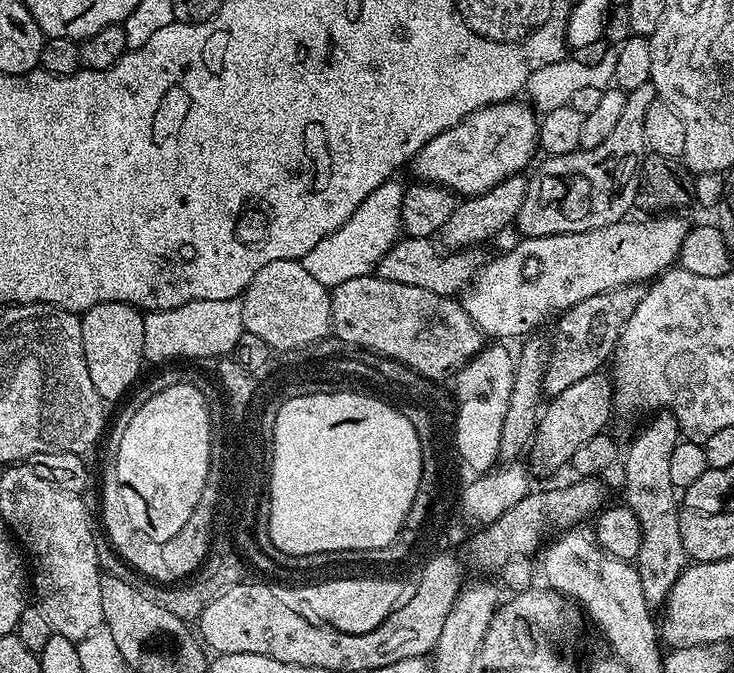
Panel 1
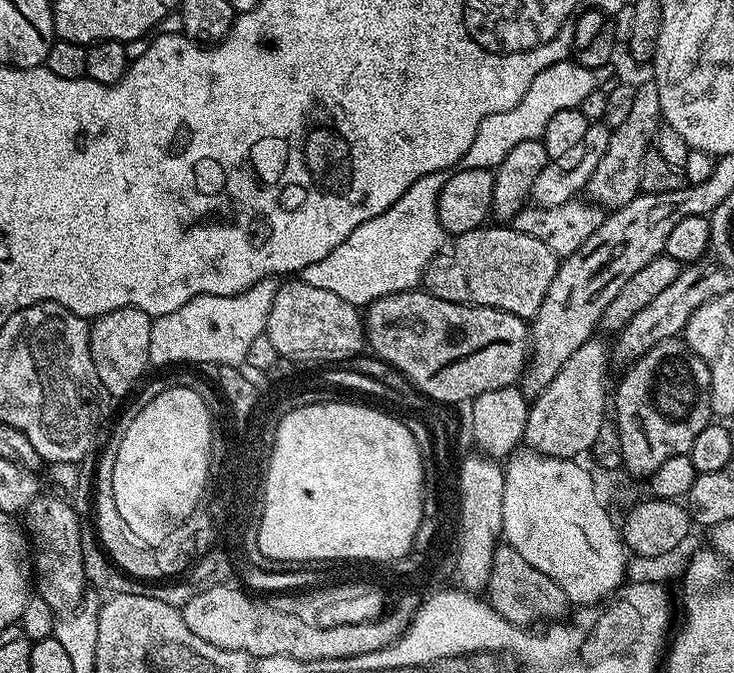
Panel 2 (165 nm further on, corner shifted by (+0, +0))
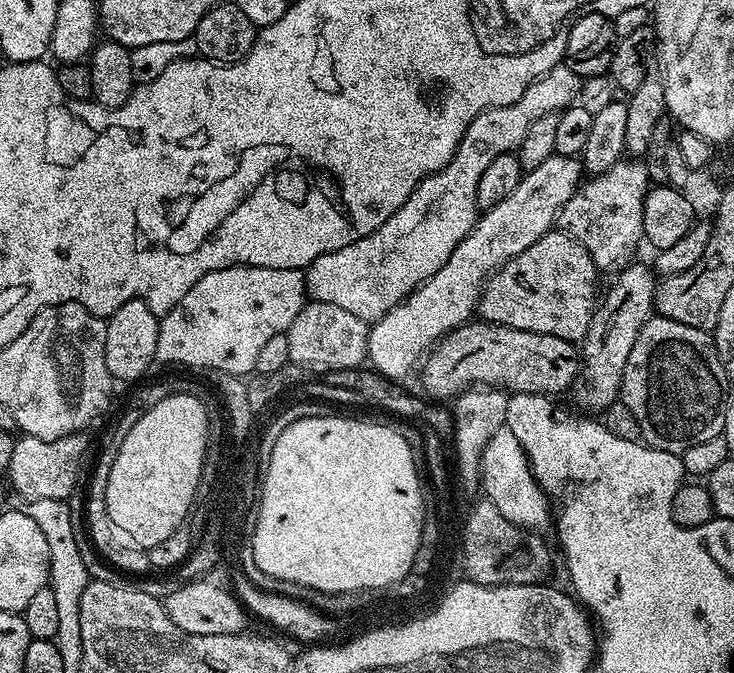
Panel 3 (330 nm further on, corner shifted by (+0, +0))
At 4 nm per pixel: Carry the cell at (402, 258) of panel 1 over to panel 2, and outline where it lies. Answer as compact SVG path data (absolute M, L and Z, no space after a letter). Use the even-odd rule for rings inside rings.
M481 226L464 232L441 250L426 266L422 281L423 291L446 302L477 304L487 308L497 308L515 316L531 318L536 315L538 306L542 306L542 298L546 298L546 290L550 290L550 282L554 282L558 257L545 242L538 241L530 234L520 233L512 226L488 227Z

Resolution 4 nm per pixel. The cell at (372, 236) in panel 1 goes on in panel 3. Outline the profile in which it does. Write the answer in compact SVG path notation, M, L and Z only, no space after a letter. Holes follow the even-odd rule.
M561 62L552 67L549 72L542 74L510 106L498 106L497 108L486 108L470 122L454 158L442 170L430 173L425 180L420 181L417 188L412 191L410 198L378 226L366 238L358 238L358 242L350 242L350 246L342 246L342 250L334 250L330 254L322 254L314 258L314 262L308 265L304 272L304 286L307 295L312 300L318 302L330 302L334 306L342 306L342 310L350 310L350 314L358 314L358 318L369 322L375 322L383 318L391 308L402 303L412 289L420 284L426 283L442 266L446 266L446 258L454 254L454 246L470 234L470 230L478 219L478 209L476 207L476 195L478 194L478 181L482 179L482 173L490 167L490 162L507 152L515 153L520 147L522 138L526 138L526 130L530 130L532 123L537 118L542 118L542 114L557 114L564 111L579 97L582 78L574 74L568 65Z

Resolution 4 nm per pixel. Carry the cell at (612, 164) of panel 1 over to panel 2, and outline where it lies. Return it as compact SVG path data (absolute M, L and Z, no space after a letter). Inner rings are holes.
M655 82L639 85L634 94L634 107L630 109L630 115L623 120L622 126L611 129L610 146L606 146L602 162L598 162L594 174L590 174L586 189L589 201L604 210L615 210L626 206L635 196L641 195L642 158L646 158L649 148L653 147L661 124L658 86Z

